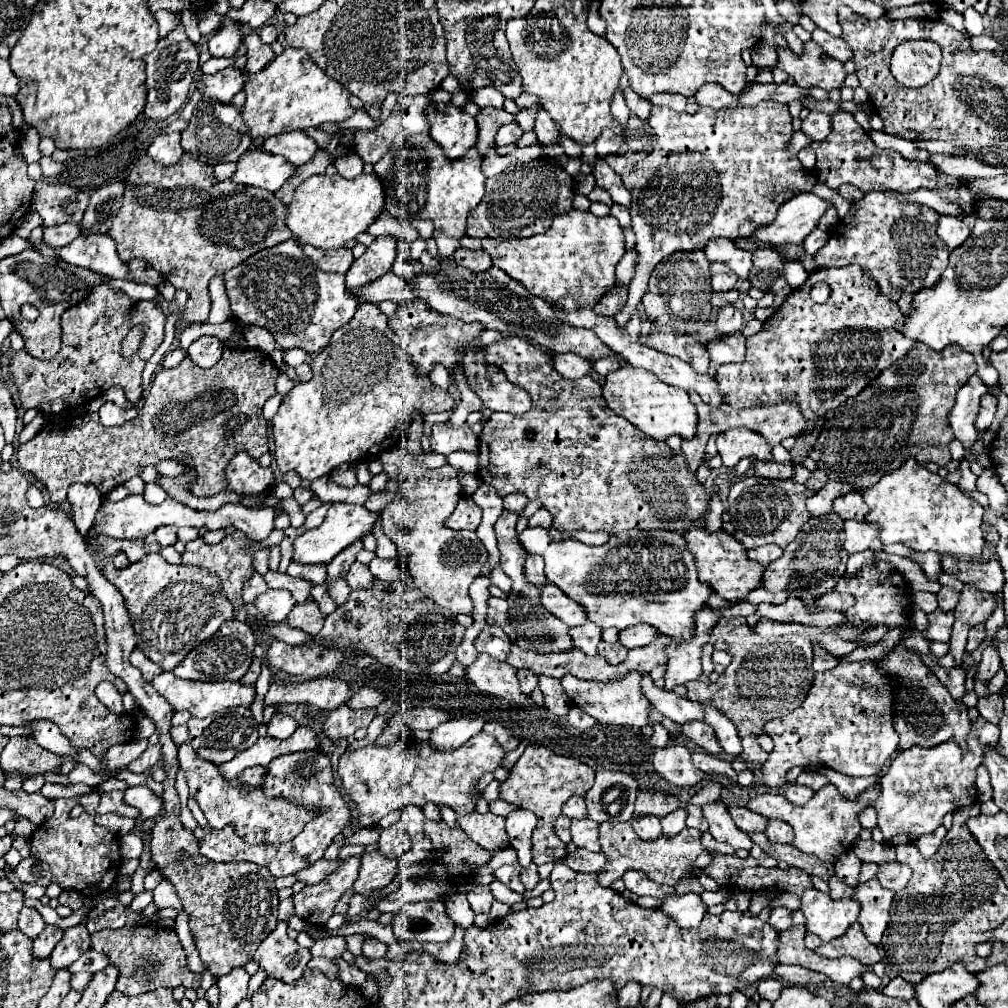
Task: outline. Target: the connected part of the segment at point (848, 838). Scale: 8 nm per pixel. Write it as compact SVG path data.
M879 783L867 787L865 791L861 791L857 795L857 799L847 799L843 797L835 785L825 785L821 787L811 801L807 801L803 807L799 805L791 805L781 793L763 793L763 795L755 795L747 807L759 815L765 817L779 817L783 821L787 821L793 831L795 831L795 839L793 845L803 851L803 853L813 853L823 861L835 861L841 853L845 853L849 849L849 845L853 845L853 841L859 837L861 831L861 823L859 823L859 813L869 807L875 799L879 797Z

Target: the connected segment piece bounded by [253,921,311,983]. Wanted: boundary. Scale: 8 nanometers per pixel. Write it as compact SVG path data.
M279 921L277 927L267 935L253 955L253 961L267 971L269 977L275 977L285 983L293 983L305 975L307 963L311 959L309 949L299 947L293 939L287 937L287 923Z

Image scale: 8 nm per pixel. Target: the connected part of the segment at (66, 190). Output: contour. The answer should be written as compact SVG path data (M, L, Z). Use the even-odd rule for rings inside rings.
M38 162L30 163L27 170L30 178L36 182L30 208L39 213L43 226L60 225L67 221L79 223L83 219L89 201L89 195L85 191L67 185L45 183Z

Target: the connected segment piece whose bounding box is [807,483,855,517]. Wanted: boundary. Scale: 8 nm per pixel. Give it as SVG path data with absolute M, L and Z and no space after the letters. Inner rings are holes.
M827 483L815 495L807 497L809 517L821 517L821 515L831 513L833 499L839 497L839 495L843 495L843 493L849 493L849 491L855 491L855 487L853 485L847 485L847 483Z

